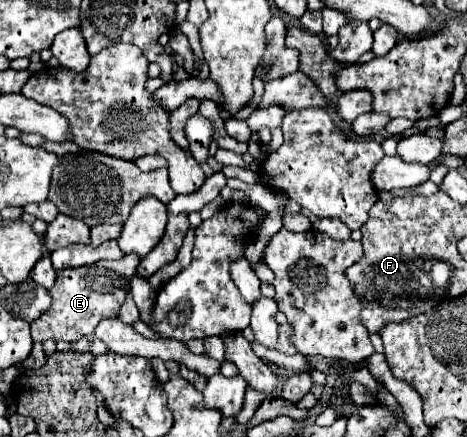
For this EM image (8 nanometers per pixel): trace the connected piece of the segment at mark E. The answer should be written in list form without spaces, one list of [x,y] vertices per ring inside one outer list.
[[[124,255],[118,261],[98,261],[94,265],[76,267],[76,269],[60,269],[54,287],[48,291],[52,297],[50,309],[42,313],[36,321],[30,323],[34,341],[76,341],[84,335],[94,333],[94,325],[102,319],[118,317],[118,311],[126,299],[126,289],[130,277],[134,277],[134,269],[138,267],[140,257]]]

